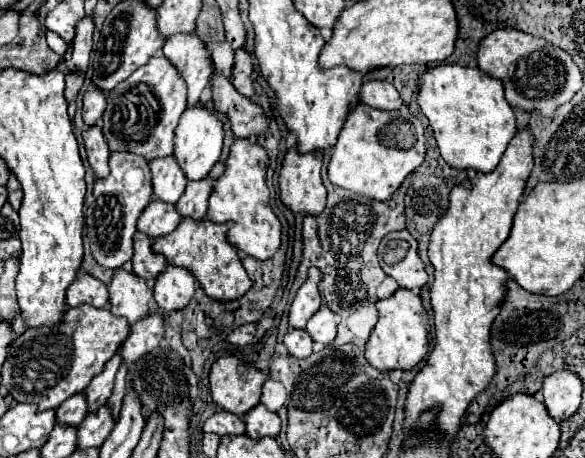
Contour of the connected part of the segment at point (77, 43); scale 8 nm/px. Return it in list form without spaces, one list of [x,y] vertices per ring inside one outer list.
[[[84,16],[84,20],[80,20],[80,24],[76,26],[76,38],[70,42],[68,52],[64,54],[68,72],[84,74],[88,70],[90,52],[92,52],[92,32],[94,32],[92,16]]]

